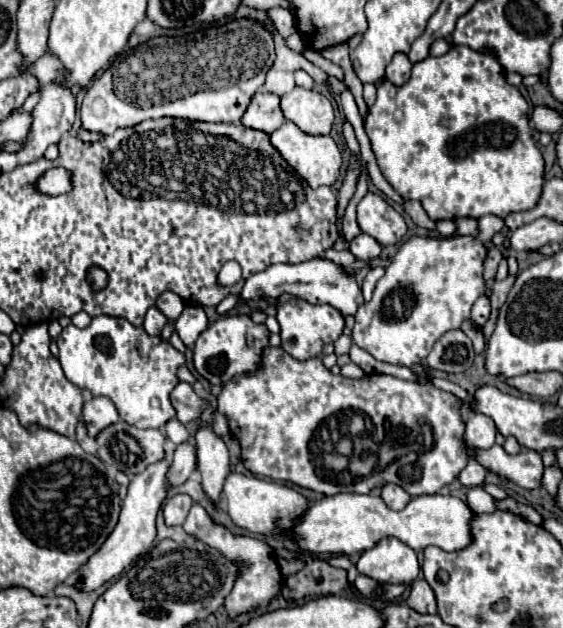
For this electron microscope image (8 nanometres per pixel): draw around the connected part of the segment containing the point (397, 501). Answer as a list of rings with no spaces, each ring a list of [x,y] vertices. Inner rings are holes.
[[[386,483],[382,487],[382,499],[384,503],[390,507],[390,509],[402,509],[406,507],[406,503],[412,499],[400,485],[394,485],[394,483]]]

